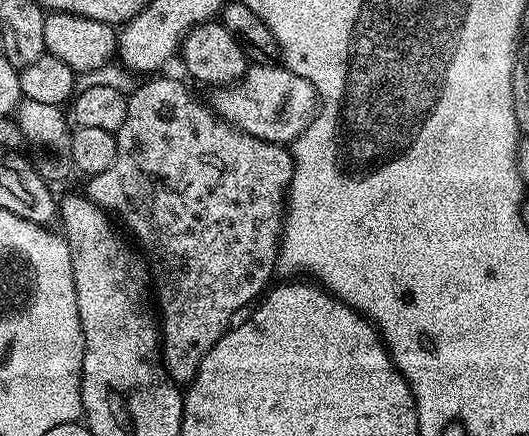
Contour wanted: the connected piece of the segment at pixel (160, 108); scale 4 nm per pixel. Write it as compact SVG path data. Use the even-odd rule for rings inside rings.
M165 75L146 79L149 80L146 84L141 84L133 93L128 93L126 118L116 131L115 162L108 170L103 170L103 174L95 174L84 181L83 196L114 221L121 220L120 227L122 229L125 227L137 239L136 247L139 252L141 247L140 255L143 260L145 255L145 260L149 263L149 272L153 275L153 292L157 295L158 306L161 307L161 320L159 316L161 363L165 365L165 372L174 384L188 386L195 378L203 358L207 358L211 346L215 346L217 339L229 331L234 323L233 315L241 311L244 313L270 287L269 279L273 276L273 267L279 264L281 234L285 226L287 197L293 181L294 163L288 147L255 138L226 120L224 115L217 113L216 116L183 81L172 80Z

